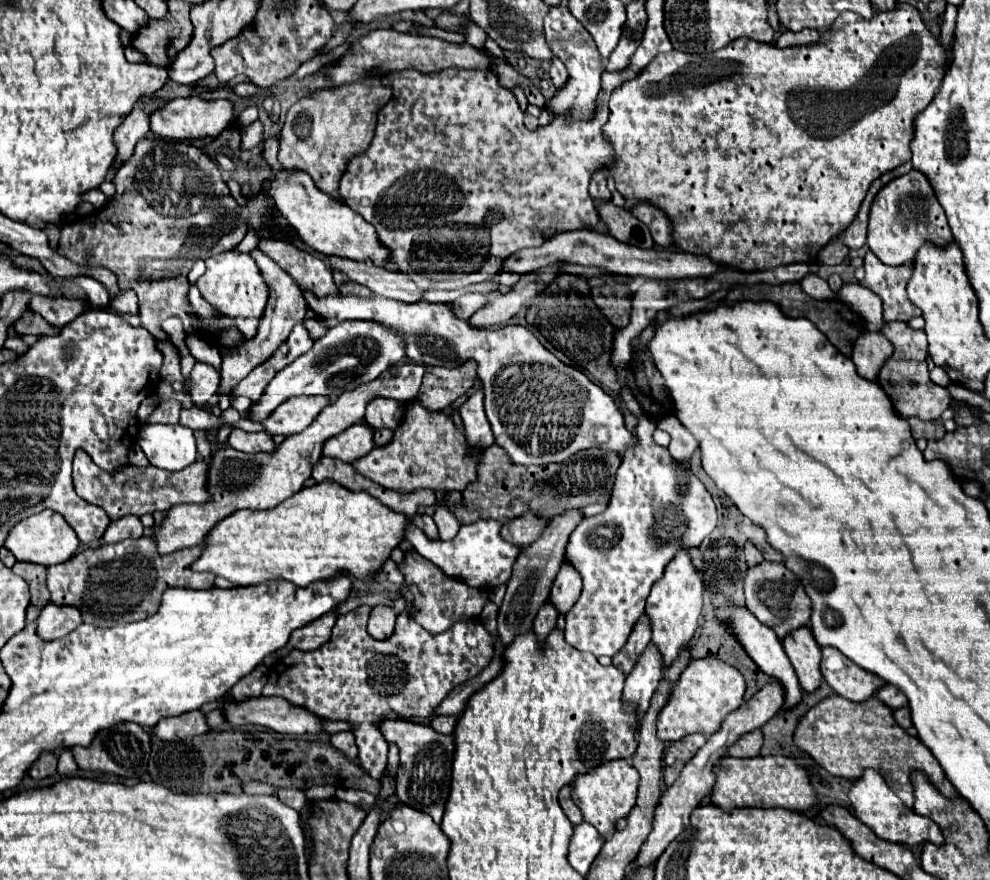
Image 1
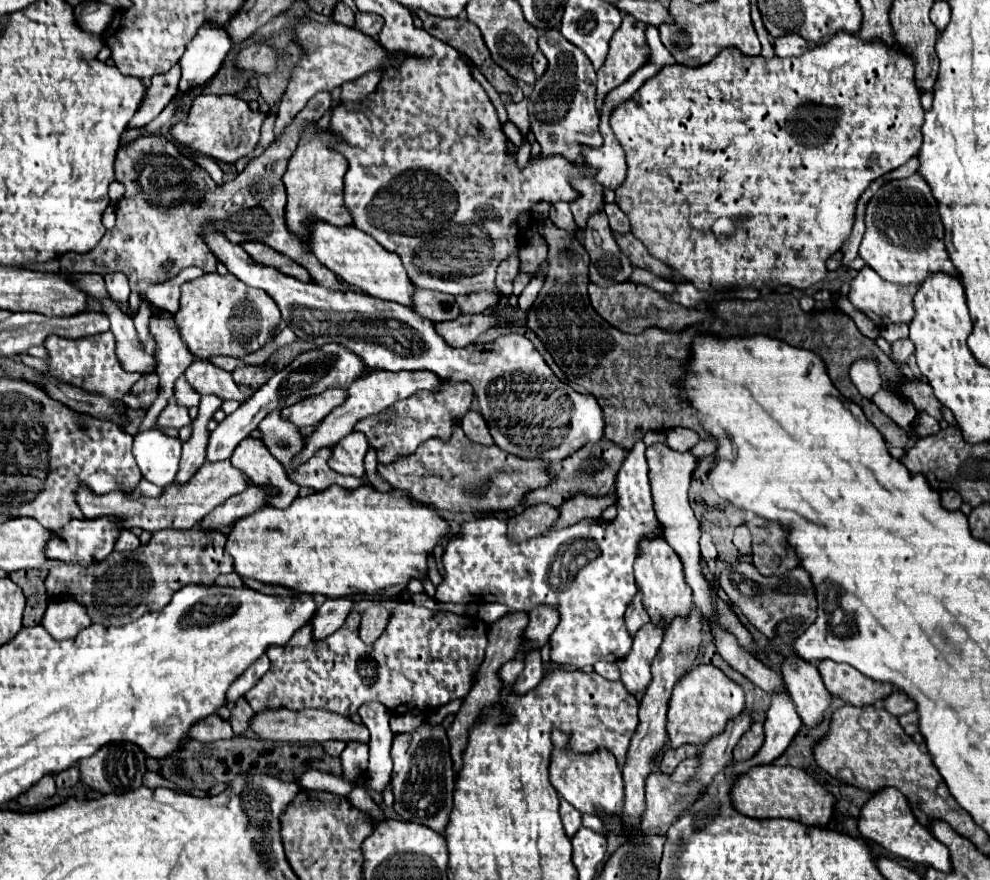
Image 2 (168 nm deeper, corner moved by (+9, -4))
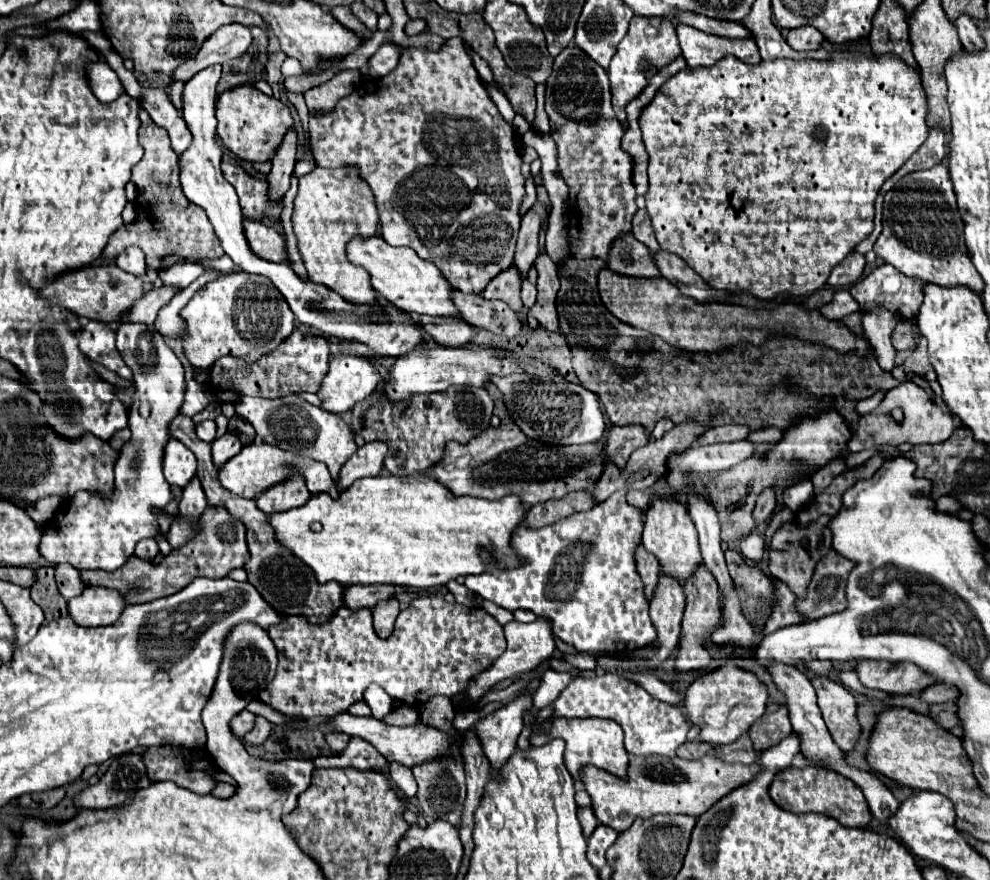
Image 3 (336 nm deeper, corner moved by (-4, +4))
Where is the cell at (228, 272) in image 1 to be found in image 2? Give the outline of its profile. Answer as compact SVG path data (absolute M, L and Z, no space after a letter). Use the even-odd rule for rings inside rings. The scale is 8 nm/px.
M206 273L200 279L184 283L182 297L180 297L180 311L174 315L184 343L200 359L206 359L210 355L244 357L248 353L258 351L270 339L270 329L274 329L274 325L278 325L278 317L280 317L280 309L266 291L246 285L244 281L234 277L232 273L226 273L226 275Z

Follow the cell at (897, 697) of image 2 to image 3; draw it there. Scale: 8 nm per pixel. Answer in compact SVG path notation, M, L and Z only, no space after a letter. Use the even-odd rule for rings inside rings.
M935 683L921 693L921 699L925 703L947 703L947 701L955 701L957 697L959 697L959 689L955 685L945 685L945 683Z

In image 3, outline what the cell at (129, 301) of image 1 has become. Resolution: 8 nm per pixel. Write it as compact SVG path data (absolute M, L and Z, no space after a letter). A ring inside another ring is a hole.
M131 245L123 253L119 253L117 265L127 273L135 273L137 277L145 277L145 253L135 245Z

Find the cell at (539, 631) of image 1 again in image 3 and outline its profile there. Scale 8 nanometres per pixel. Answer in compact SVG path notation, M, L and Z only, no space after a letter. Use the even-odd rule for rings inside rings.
M531 681L529 689L519 699L481 717L473 725L473 731L477 733L477 737L481 741L483 753L489 759L491 771L497 775L501 773L507 759L515 753L517 737L523 729L523 713L527 709L531 709L531 705L533 705L531 693L537 689L537 685L539 685L539 681Z

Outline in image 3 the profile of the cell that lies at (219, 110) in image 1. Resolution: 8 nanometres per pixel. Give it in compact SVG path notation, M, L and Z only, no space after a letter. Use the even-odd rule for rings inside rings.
M239 85L221 93L217 99L217 121L217 133L225 147L249 163L273 161L283 137L295 129L289 107L283 101L261 93L253 85Z

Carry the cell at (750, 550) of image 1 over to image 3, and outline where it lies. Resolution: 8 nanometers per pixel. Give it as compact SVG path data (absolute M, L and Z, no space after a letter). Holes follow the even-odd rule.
M767 487L759 497L757 497L757 505L753 511L753 517L757 523L763 523L771 517L775 509L775 487Z

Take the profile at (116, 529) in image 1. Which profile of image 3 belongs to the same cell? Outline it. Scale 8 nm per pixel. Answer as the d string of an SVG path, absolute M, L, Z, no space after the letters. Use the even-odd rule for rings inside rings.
M143 539L143 541L139 541L139 545L135 549L135 555L143 561L153 561L157 553L159 553L159 547L157 547L155 539Z

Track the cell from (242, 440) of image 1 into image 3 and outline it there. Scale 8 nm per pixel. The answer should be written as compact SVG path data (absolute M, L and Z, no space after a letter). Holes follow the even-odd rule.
M293 475L285 483L275 485L273 489L267 489L267 493L261 493L257 497L257 507L265 515L289 511L293 507L303 507L309 501L311 493L303 485L303 479L299 475Z

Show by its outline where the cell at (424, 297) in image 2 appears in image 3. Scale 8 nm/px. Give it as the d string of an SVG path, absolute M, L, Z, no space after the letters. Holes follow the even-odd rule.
M455 291L455 305L459 307L463 319L479 329L487 329L495 335L513 339L521 335L523 321L519 315L503 301L487 301L471 293Z

